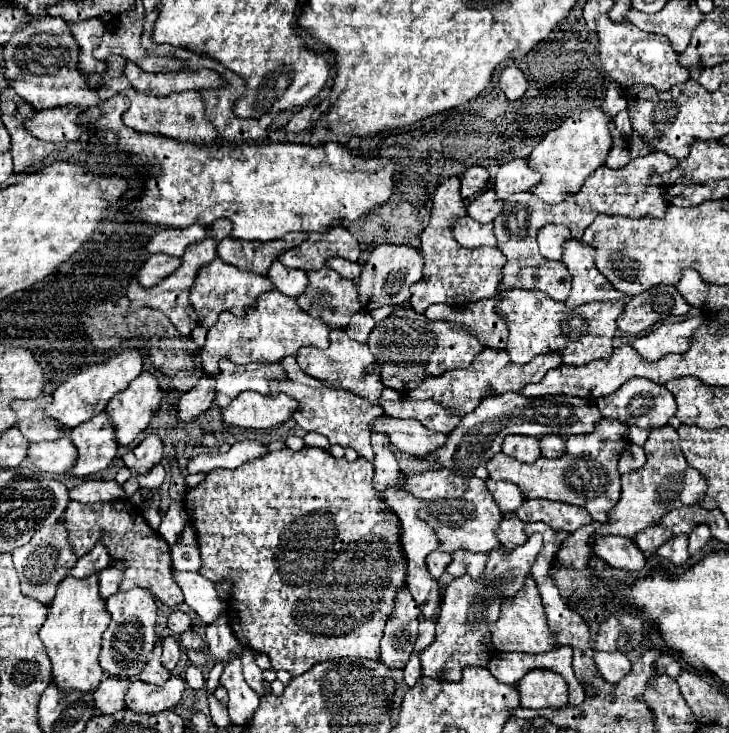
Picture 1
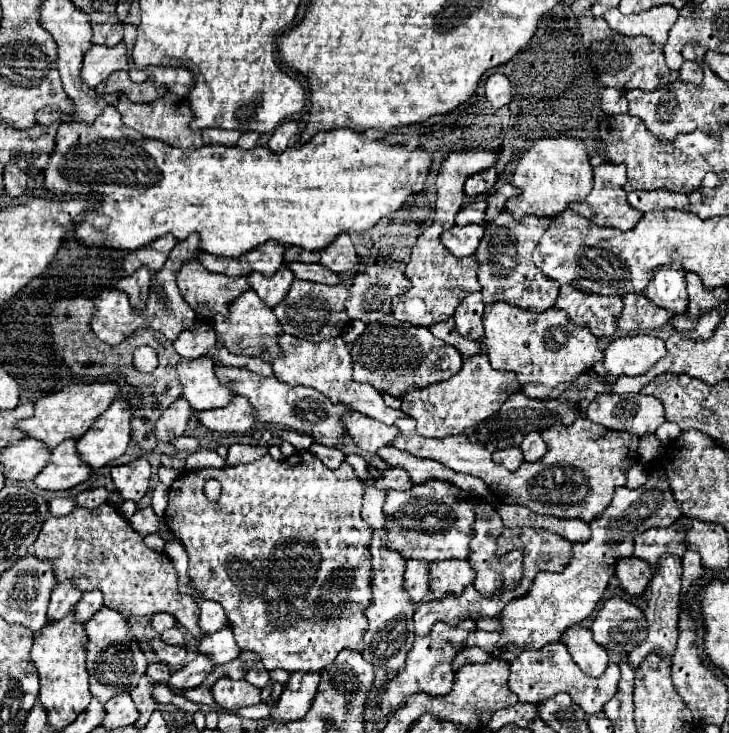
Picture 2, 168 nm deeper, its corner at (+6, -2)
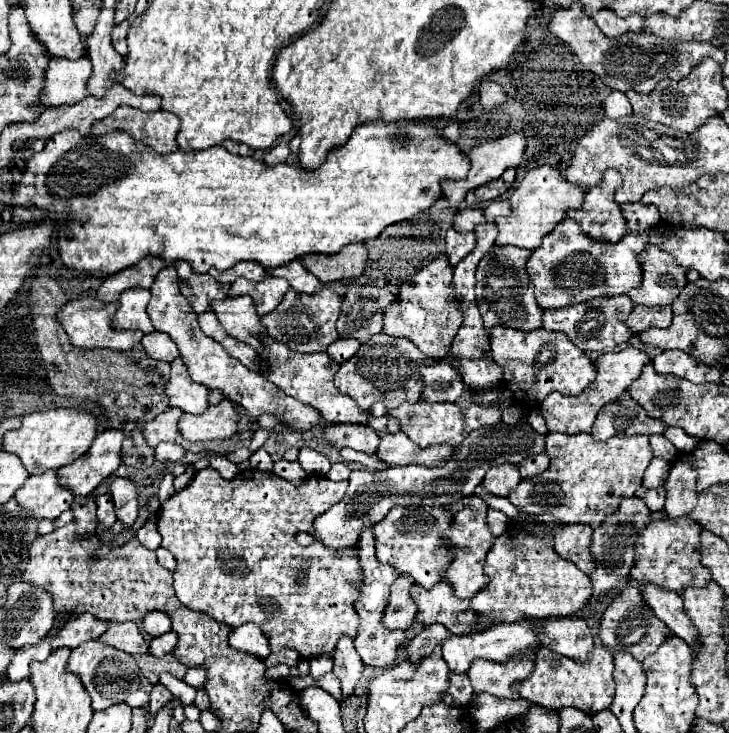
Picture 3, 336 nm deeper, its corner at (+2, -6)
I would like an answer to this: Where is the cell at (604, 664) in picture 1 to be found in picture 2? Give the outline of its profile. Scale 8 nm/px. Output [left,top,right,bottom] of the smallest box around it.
[560,624,610,678]

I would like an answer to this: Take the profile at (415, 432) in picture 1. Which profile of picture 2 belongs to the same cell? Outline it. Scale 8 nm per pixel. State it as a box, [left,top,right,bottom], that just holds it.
[344,412,400,454]

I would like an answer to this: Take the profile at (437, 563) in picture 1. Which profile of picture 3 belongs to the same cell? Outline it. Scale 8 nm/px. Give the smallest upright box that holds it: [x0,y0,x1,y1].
[382,576,416,630]

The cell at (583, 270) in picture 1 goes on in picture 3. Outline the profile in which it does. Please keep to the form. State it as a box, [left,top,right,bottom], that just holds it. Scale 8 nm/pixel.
[542,296,634,352]

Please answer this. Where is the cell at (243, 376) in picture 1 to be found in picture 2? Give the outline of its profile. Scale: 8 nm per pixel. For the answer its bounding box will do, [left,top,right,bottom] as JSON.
[178,356,234,410]

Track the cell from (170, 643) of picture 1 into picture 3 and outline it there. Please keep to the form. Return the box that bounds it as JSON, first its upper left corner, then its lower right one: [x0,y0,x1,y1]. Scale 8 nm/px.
[148,682,172,716]

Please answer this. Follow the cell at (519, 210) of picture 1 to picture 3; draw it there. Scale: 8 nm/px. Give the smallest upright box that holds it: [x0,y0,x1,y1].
[476,246,542,334]

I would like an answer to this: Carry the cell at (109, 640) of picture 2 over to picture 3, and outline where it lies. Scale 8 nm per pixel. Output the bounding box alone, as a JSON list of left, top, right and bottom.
[66,640,140,710]

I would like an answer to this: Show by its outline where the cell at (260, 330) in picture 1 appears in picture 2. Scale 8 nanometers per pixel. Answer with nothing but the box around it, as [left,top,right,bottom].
[214,290,284,362]

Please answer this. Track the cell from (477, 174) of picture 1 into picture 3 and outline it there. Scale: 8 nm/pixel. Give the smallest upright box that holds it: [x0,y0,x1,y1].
[466,168,516,206]

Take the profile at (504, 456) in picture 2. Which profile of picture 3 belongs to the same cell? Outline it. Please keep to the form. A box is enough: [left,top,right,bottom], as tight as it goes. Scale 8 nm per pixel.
[482,466,520,496]

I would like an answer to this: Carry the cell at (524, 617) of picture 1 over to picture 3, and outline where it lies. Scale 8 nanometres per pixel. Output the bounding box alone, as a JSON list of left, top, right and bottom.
[440,496,494,600]

